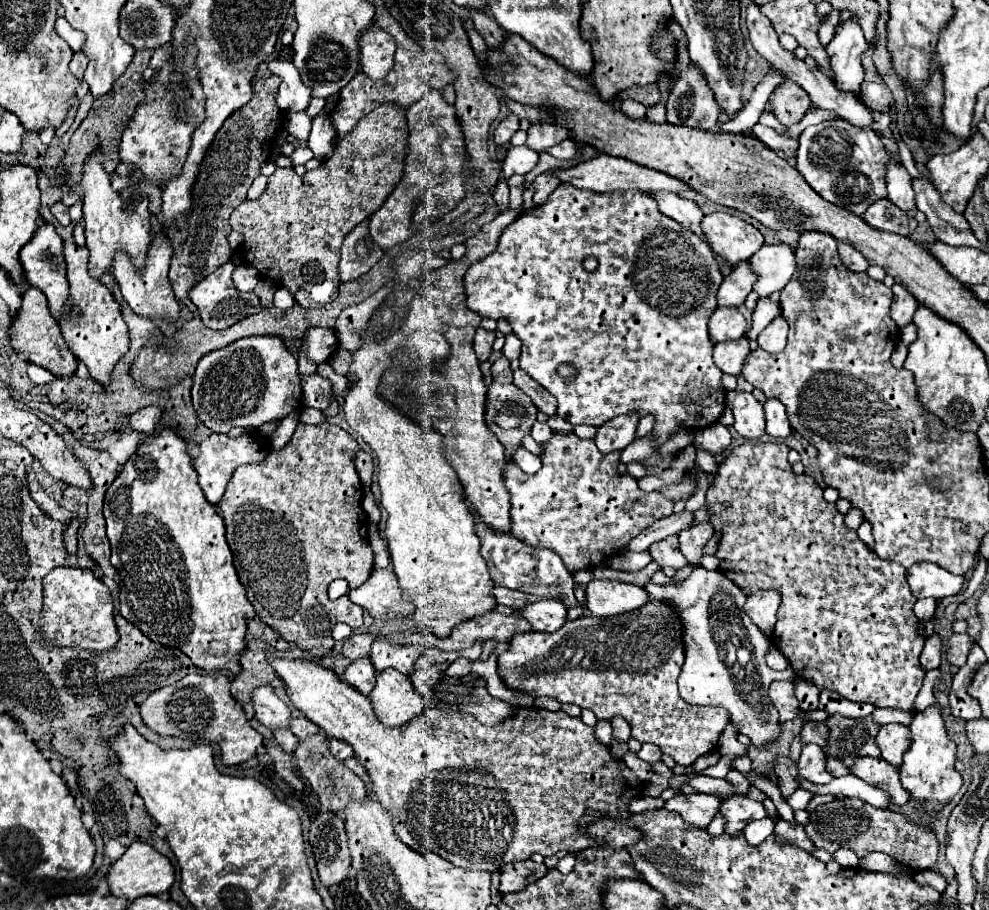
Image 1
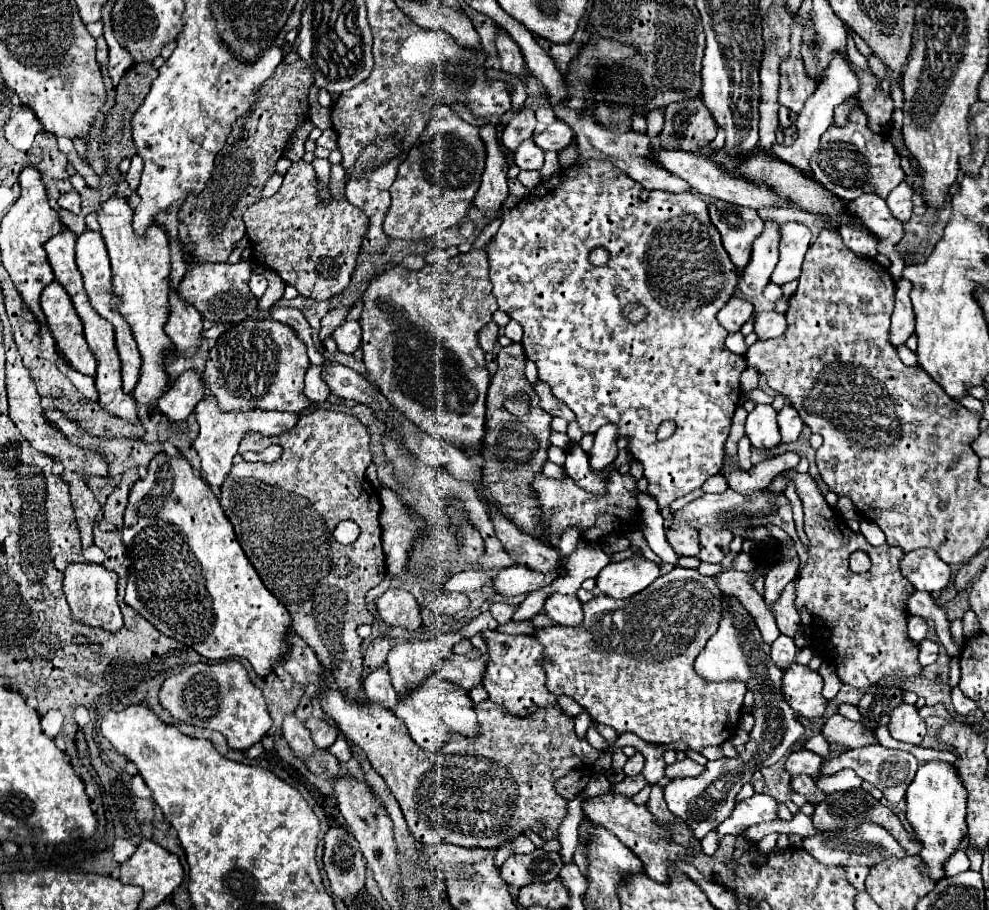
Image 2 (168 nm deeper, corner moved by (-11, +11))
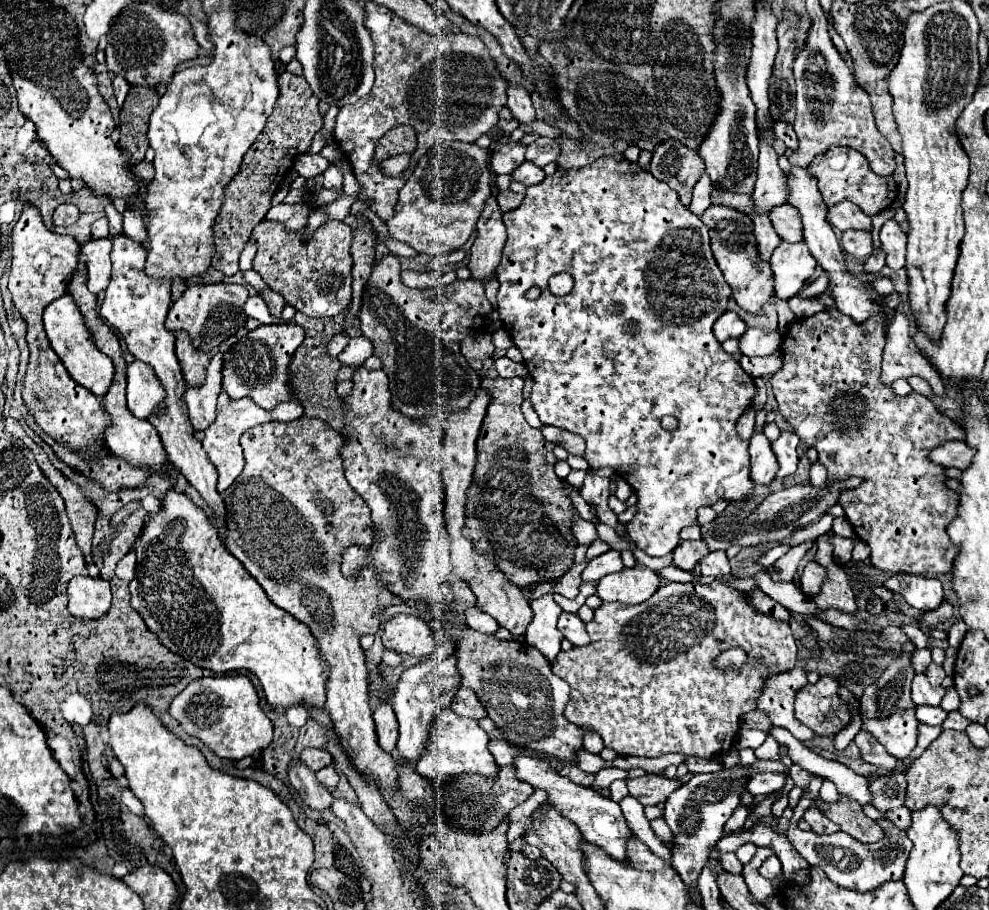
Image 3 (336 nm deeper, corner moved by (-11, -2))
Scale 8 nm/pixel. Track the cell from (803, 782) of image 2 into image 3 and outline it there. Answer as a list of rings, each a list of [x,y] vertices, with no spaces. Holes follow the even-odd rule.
[[[807,808],[803,818],[811,824],[811,830],[815,834],[831,834],[831,832],[839,832],[841,830],[837,824],[833,824],[831,820],[827,820],[817,808]]]

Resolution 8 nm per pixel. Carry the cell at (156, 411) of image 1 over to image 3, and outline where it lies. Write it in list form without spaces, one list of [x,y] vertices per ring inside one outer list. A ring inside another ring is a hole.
[[[217,352],[211,358],[203,386],[187,388],[183,394],[183,400],[189,410],[189,420],[195,430],[205,430],[211,422],[215,422],[217,394],[221,390],[221,370],[223,370],[223,352]]]

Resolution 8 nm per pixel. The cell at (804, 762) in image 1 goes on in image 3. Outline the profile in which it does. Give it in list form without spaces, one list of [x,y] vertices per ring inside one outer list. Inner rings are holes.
[[[765,772],[765,774],[755,774],[747,782],[747,792],[753,796],[767,796],[783,788],[785,784],[785,774],[779,772]]]

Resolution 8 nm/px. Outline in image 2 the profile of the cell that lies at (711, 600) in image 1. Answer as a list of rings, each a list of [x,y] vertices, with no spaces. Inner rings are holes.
[[[723,595],[719,627],[695,659],[695,673],[705,681],[743,681],[747,689],[755,695],[755,725],[751,731],[751,739],[745,743],[745,753],[741,753],[737,759],[709,761],[703,775],[673,779],[665,787],[665,801],[669,811],[677,817],[683,817],[693,829],[693,835],[697,839],[703,839],[707,831],[717,829],[719,823],[729,817],[731,809],[735,809],[735,797],[743,783],[747,783],[761,767],[769,767],[783,759],[793,743],[797,743],[797,739],[803,735],[805,727],[795,717],[789,703],[783,699],[783,669],[773,665],[769,643],[763,641],[763,635],[755,625],[753,615],[733,595]]]

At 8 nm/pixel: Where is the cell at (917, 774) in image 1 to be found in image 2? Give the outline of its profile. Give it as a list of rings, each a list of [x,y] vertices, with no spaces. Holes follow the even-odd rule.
[[[929,761],[919,767],[913,783],[907,787],[907,819],[917,833],[917,841],[923,843],[919,857],[925,861],[927,869],[925,875],[939,881],[945,877],[943,863],[955,849],[959,847],[961,837],[967,833],[965,829],[965,803],[967,803],[967,789],[963,789],[963,781],[959,771],[949,761]]]

